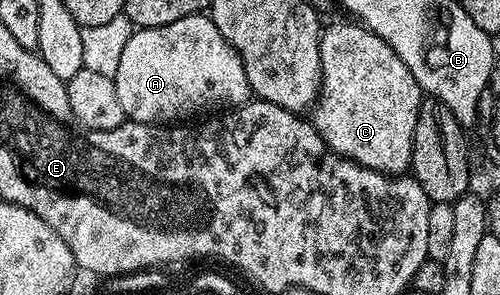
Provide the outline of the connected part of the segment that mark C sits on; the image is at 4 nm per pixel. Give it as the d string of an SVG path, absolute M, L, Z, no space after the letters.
M349 22L327 26L320 37L322 90L312 108L312 122L336 154L398 177L410 170L412 137L424 92L385 41L361 23Z

